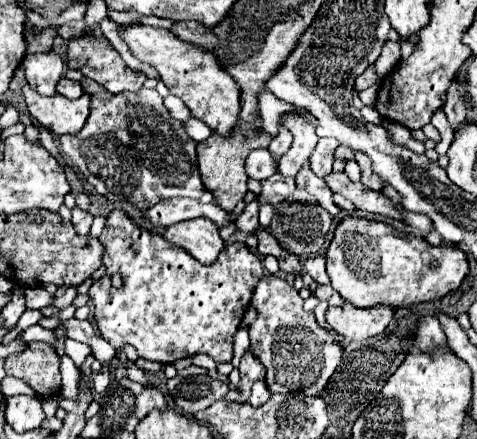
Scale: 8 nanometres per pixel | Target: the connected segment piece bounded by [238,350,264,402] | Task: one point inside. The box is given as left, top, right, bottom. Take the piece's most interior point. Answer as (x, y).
(250, 371)

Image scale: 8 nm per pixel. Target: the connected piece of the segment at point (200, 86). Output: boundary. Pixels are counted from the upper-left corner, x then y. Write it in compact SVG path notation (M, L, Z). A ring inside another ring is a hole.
M126 24L118 26L118 34L138 60L148 62L158 70L160 80L166 84L170 94L182 98L194 118L200 118L218 134L230 134L240 112L240 86L228 72L220 68L214 54L178 40L178 36L172 36L170 30L158 30L152 26Z

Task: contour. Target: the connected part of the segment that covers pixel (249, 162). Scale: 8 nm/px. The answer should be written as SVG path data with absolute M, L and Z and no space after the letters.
M266 148L266 150L254 150L248 158L246 158L246 172L250 178L256 180L266 180L268 176L276 174L278 162L276 156Z

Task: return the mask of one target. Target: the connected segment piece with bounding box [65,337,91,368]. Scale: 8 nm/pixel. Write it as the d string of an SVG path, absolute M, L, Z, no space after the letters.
M67 337L65 340L65 353L74 361L76 366L80 368L80 365L84 363L88 355L91 353L91 350L86 344Z

